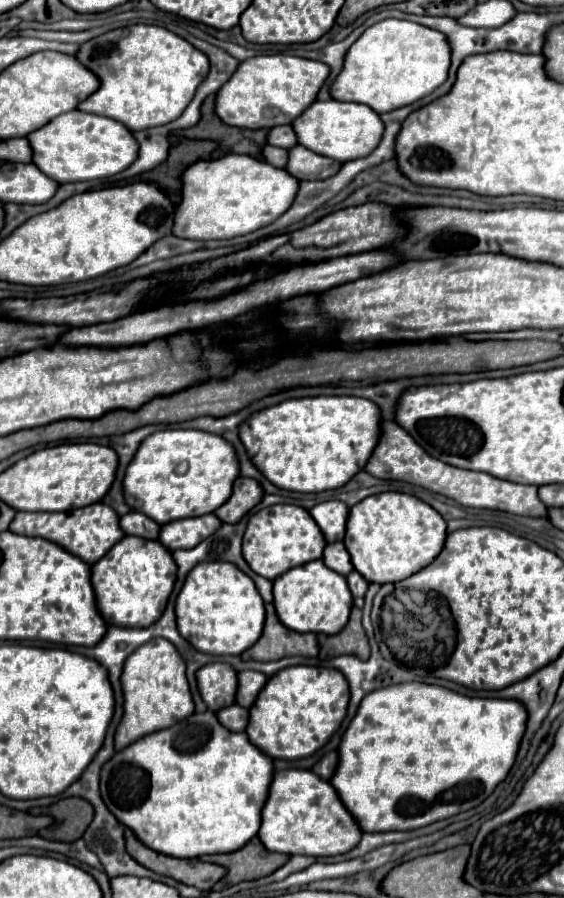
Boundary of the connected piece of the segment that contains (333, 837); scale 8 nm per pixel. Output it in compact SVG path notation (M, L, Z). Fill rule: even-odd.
M308 769L276 771L262 807L258 837L268 851L286 855L342 855L358 845L362 831L342 805L336 789Z

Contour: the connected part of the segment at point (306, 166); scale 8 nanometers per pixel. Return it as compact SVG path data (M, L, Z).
M294 145L292 149L288 149L288 163L286 163L286 171L296 177L298 181L310 181L310 179L328 179L332 175L336 175L336 171L340 169L340 161L316 155L312 151L308 151L302 145Z

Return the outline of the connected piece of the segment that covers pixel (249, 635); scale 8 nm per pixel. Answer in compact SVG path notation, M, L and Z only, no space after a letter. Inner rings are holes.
M200 563L188 573L176 599L178 631L202 653L240 655L262 635L264 601L254 581L232 563Z

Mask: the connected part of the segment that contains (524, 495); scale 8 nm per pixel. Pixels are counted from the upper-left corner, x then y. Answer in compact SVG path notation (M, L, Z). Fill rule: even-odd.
M394 421L382 423L382 437L380 437L380 443L374 449L374 453L366 465L366 471L378 479L406 481L406 483L426 487L434 493L440 493L444 497L454 499L456 503L460 503L464 507L498 509L498 511L508 511L508 513L526 515L526 517L546 517L548 515L548 507L544 503L540 503L536 485L518 485L518 483L506 481L506 479L492 477L482 471L468 471L468 469L460 469L460 467L452 467L448 463L442 463L440 459L430 457L414 441L414 437L408 435Z

